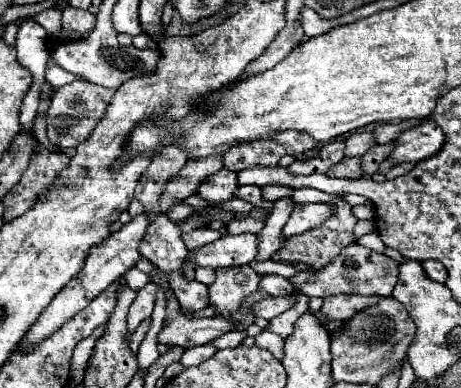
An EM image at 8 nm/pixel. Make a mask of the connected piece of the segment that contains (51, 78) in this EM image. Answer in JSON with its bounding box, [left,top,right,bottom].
[47,45,77,89]

